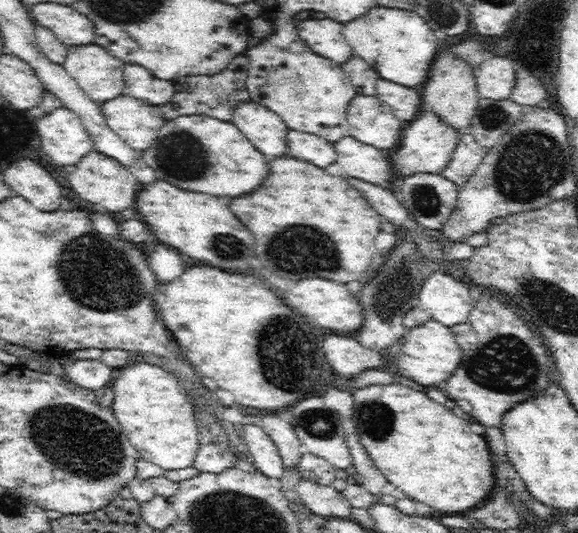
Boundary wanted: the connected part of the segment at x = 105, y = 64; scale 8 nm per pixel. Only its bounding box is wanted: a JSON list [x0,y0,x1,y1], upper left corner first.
[63,45,123,102]

